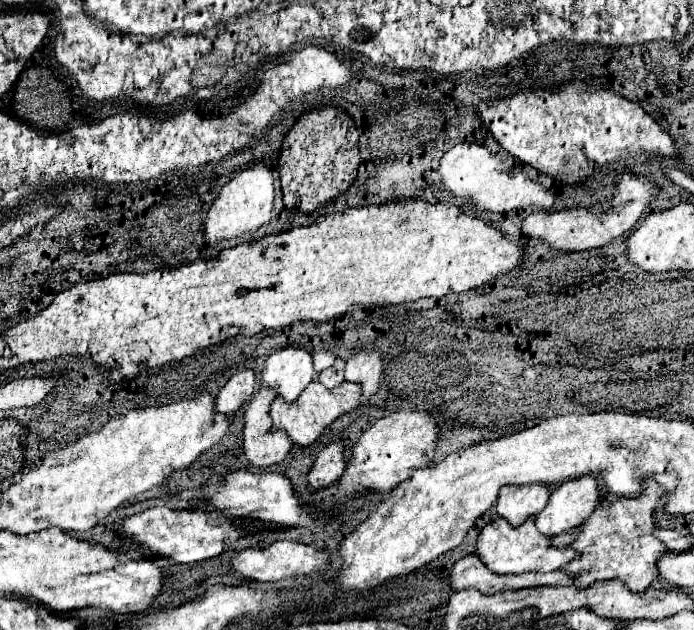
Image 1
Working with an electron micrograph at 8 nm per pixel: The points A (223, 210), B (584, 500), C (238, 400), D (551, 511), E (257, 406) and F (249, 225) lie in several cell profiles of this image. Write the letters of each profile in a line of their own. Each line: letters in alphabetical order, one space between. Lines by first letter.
A F
B D
C
E

